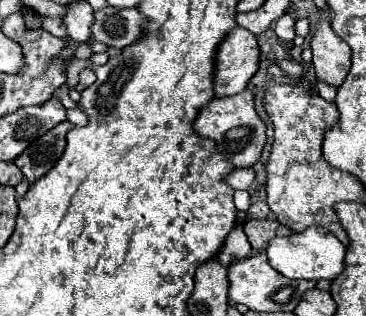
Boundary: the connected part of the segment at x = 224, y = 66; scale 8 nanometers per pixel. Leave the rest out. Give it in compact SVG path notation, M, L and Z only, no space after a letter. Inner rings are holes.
M233 28L219 42L215 52L213 92L215 98L235 96L245 90L249 78L257 72L257 38L245 28Z

